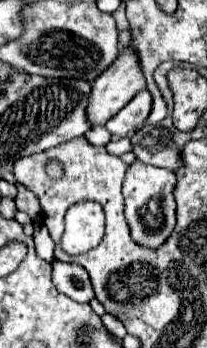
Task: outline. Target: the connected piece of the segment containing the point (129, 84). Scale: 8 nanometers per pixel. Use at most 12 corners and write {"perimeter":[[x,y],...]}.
{"perimeter":[[125,48],[93,84],[91,126],[103,126],[139,90],[139,58]]}

